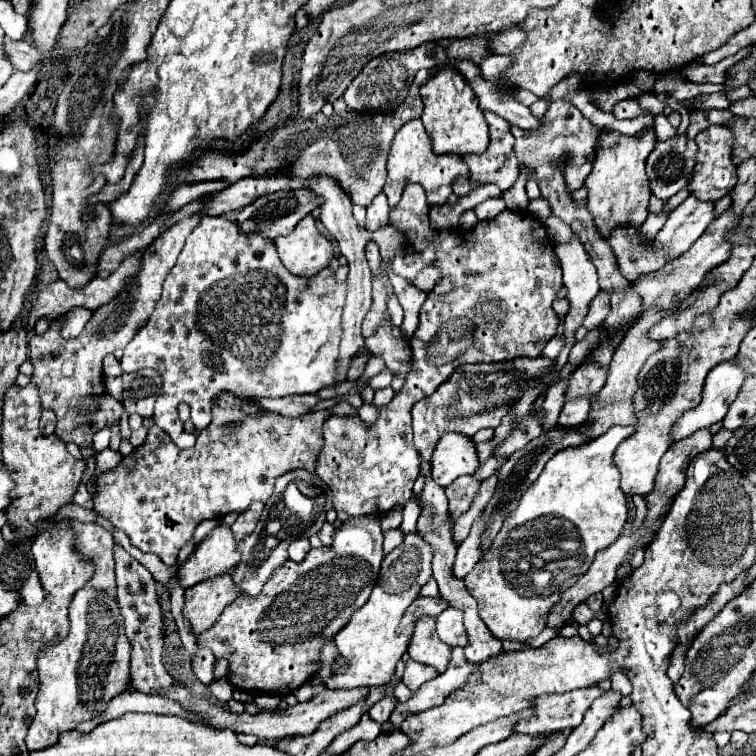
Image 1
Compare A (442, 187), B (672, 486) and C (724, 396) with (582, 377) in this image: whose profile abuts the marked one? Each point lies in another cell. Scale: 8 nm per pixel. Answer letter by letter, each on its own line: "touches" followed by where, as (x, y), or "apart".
A: apart
B: apart
C: apart

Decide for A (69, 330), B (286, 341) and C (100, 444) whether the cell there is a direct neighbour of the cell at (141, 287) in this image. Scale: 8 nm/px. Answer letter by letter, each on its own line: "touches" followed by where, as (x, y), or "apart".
A: touches (77, 335)
B: touches (172, 267)
C: touches (97, 431)

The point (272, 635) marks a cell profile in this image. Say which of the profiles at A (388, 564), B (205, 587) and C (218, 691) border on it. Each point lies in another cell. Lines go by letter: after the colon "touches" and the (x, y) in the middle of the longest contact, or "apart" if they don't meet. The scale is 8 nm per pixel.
A: touches (365, 601)
B: touches (220, 614)
C: touches (229, 682)

